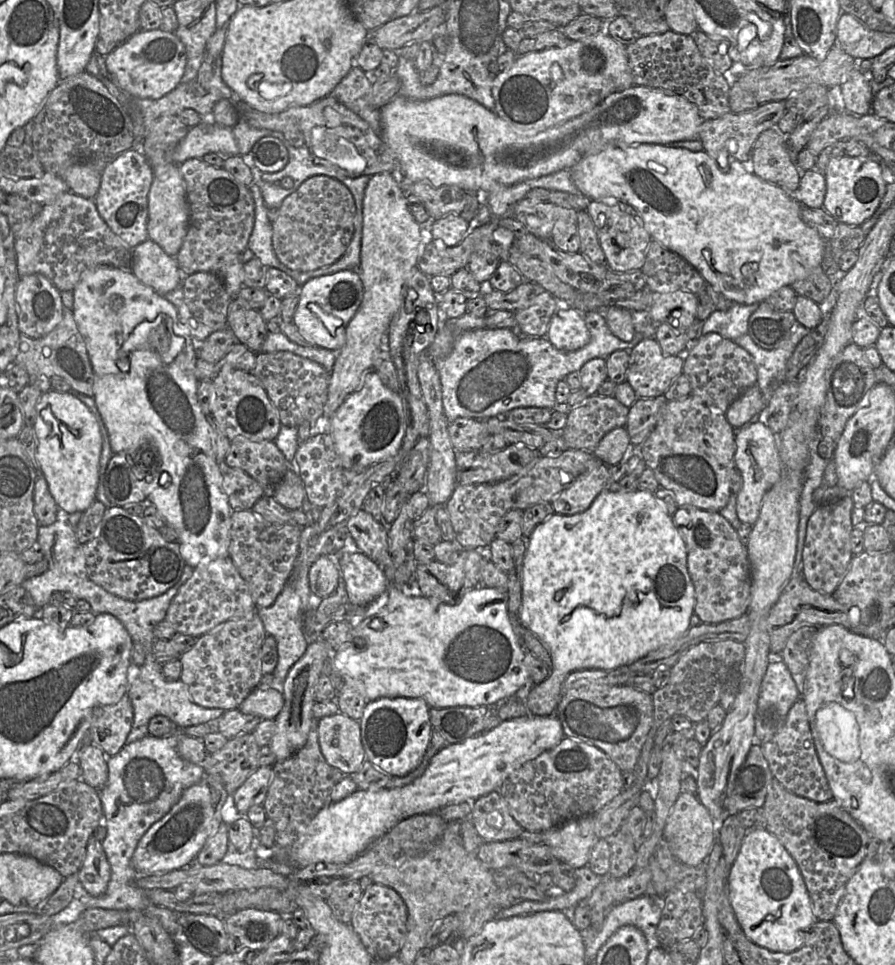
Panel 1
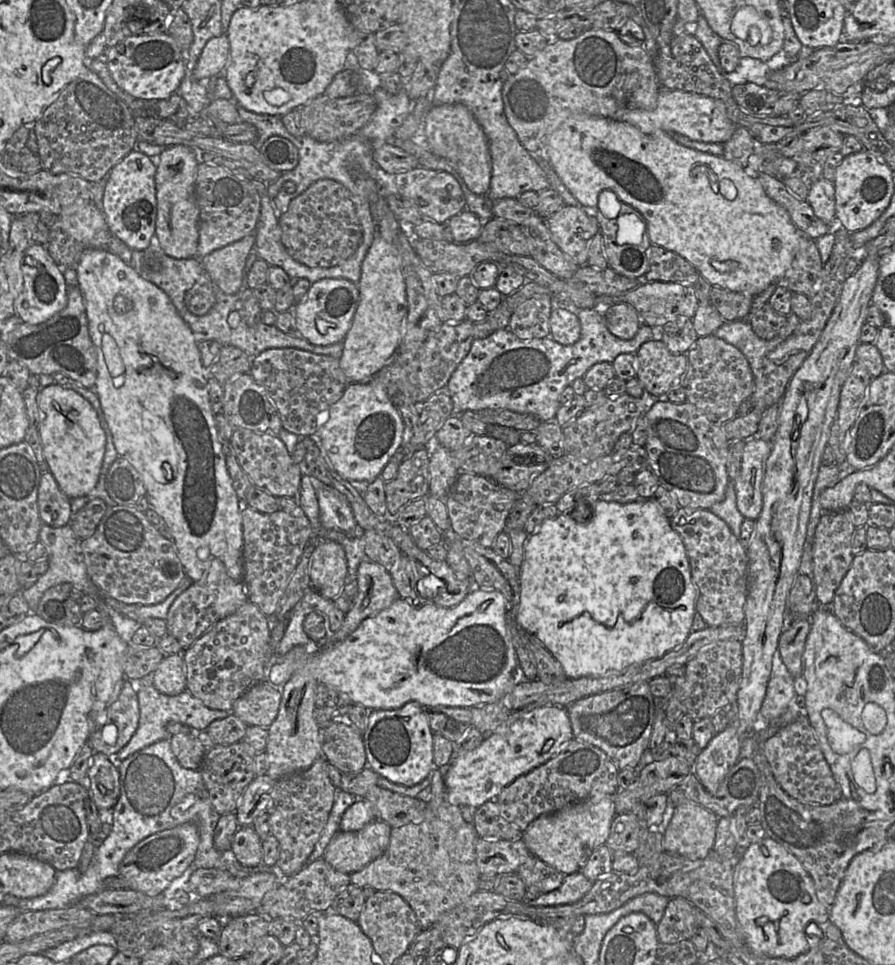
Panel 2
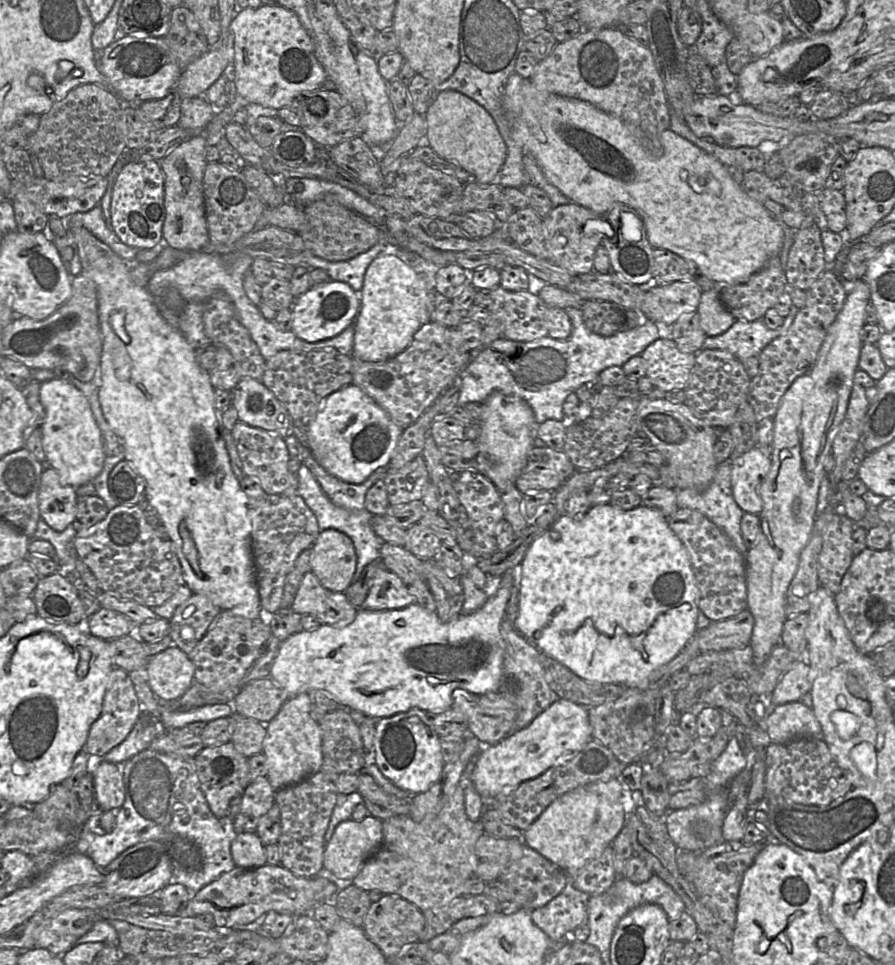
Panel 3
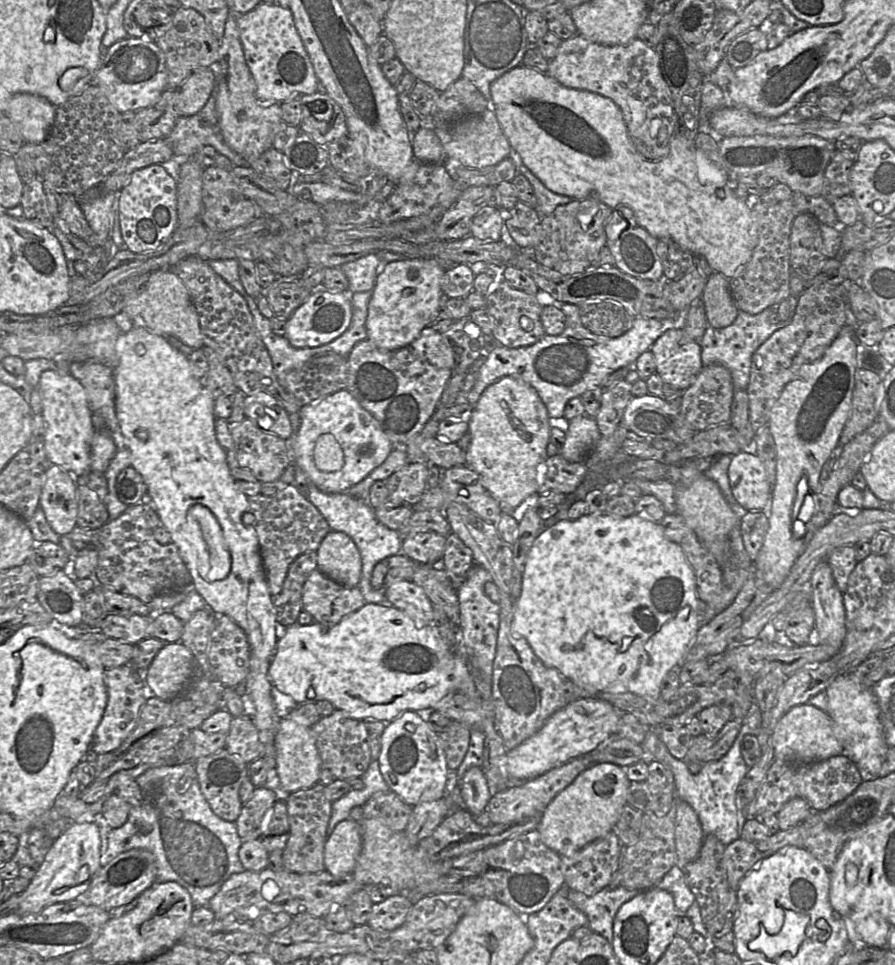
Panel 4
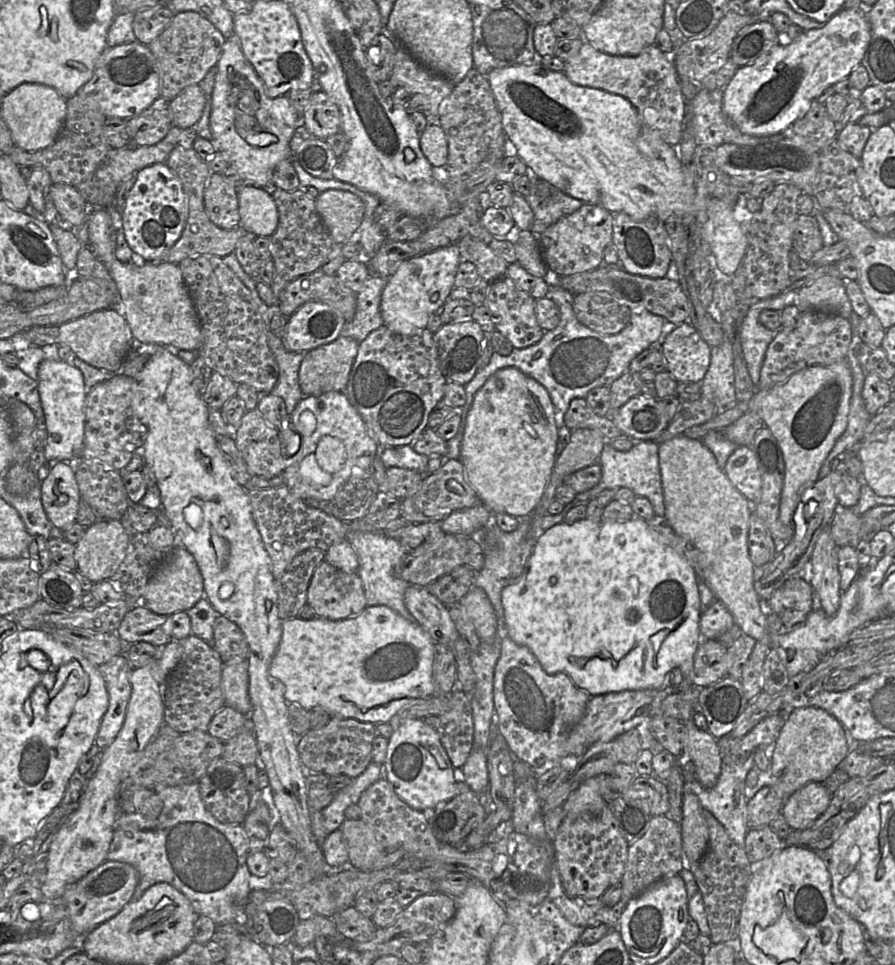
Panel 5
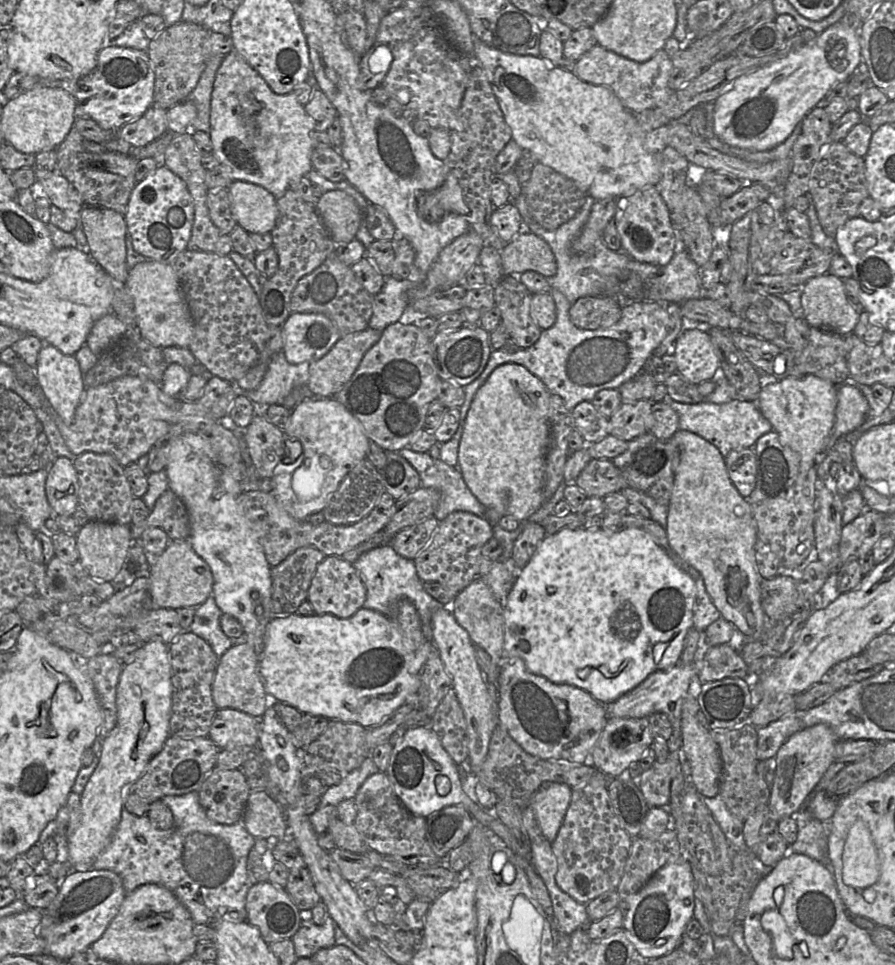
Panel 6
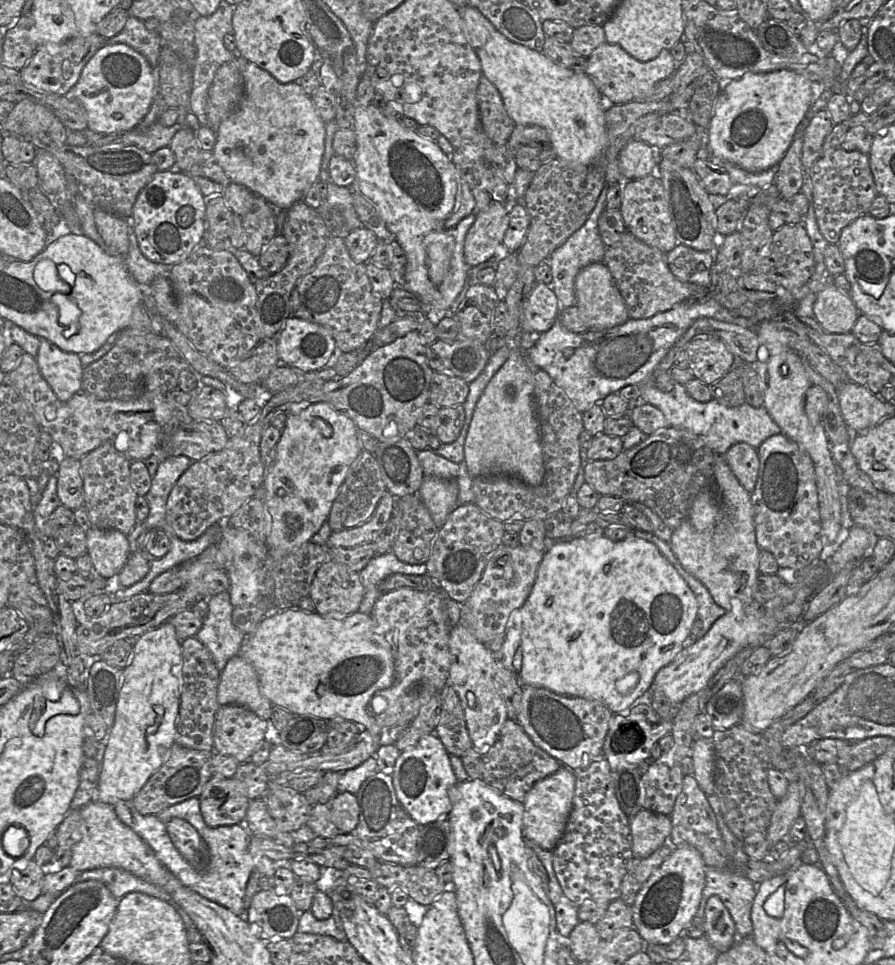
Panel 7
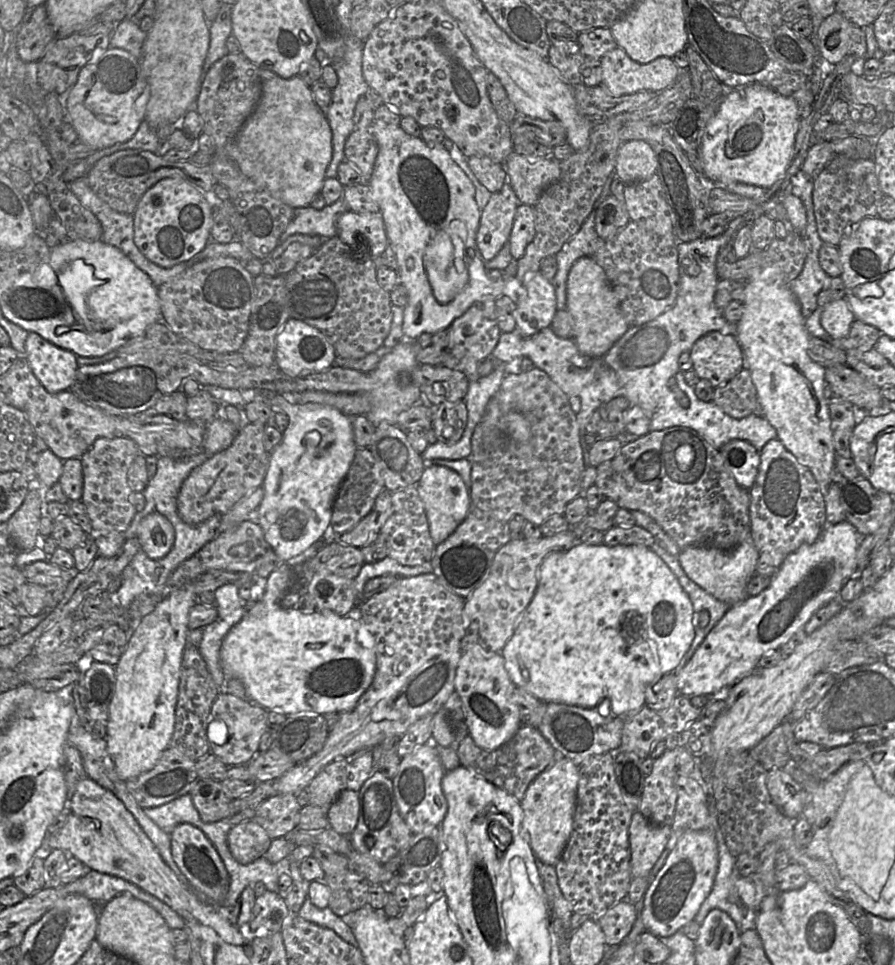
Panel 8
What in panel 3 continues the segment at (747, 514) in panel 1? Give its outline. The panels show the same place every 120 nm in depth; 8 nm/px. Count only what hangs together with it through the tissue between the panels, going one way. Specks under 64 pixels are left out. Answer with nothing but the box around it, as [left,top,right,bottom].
[731,447,771,515]

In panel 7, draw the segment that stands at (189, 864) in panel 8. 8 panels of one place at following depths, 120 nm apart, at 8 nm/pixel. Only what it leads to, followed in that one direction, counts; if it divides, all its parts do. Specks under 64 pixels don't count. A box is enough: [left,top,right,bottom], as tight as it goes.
[165,818,210,872]

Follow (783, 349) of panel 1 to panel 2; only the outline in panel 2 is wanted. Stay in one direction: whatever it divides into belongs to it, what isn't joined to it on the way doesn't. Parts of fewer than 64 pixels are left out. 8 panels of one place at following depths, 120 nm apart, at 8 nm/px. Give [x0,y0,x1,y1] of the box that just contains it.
[713,312,800,379]

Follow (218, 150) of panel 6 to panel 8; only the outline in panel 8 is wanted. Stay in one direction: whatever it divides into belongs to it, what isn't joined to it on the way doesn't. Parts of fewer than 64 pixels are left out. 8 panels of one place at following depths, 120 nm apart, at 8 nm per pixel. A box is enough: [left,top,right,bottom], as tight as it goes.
[226,68,333,209]

